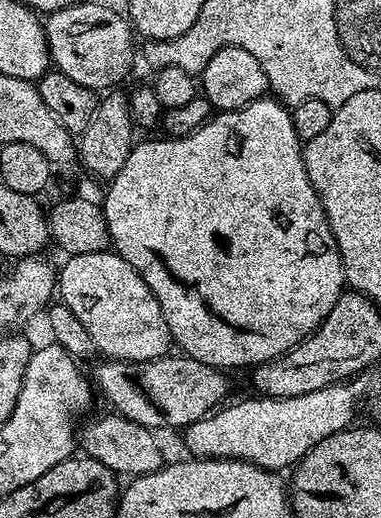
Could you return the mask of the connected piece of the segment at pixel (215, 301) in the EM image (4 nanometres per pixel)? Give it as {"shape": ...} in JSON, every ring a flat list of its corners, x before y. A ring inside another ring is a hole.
{"shape":[[263,96,239,110,215,113,200,128,183,138,162,136,159,142,139,141,132,148,128,160,124,160,124,168,120,168,120,172,116,172,116,176,109,179,106,202,101,203,101,208,106,217,113,249,128,264,132,264,144,284,148,284,164,312,173,345,179,346,182,349,179,351,185,357,195,358,219,368,253,368,261,362,281,358,303,338,314,333,317,326,322,325,328,312,332,312,332,304,336,304,338,297,344,293,346,277,342,271,342,257,332,236,332,228,328,224,328,216,324,212,320,196,312,180,308,180,302,155,303,145,296,136,290,110,277,97]]}

